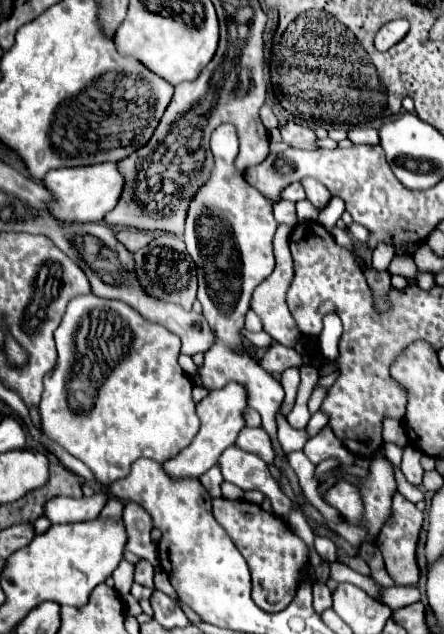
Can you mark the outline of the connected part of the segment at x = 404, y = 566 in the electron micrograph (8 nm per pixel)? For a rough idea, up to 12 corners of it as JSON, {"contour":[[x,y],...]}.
{"contour":[[396,493],[376,539],[396,585],[416,585],[424,513]]}

